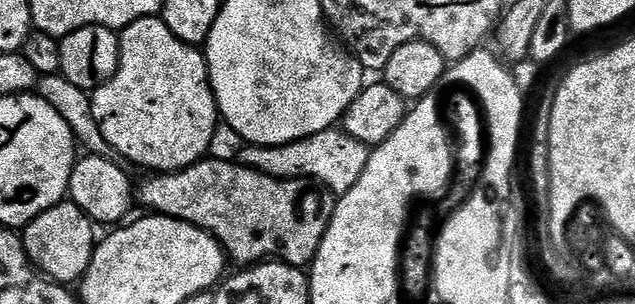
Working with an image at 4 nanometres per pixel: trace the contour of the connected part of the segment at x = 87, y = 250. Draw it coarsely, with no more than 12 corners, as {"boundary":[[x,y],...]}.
{"boundary":[[73,202],[52,205],[20,239],[30,263],[63,286],[81,281],[96,247]]}

